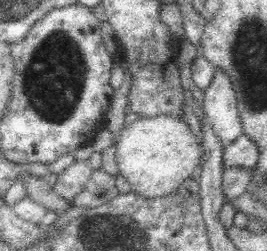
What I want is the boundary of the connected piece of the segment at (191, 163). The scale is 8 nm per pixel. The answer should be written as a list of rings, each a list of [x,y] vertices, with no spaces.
[[[166,114],[154,118],[139,118],[121,131],[115,143],[119,174],[130,183],[132,192],[143,197],[167,195],[190,178],[195,168],[201,165],[200,143],[188,124],[180,118]]]

